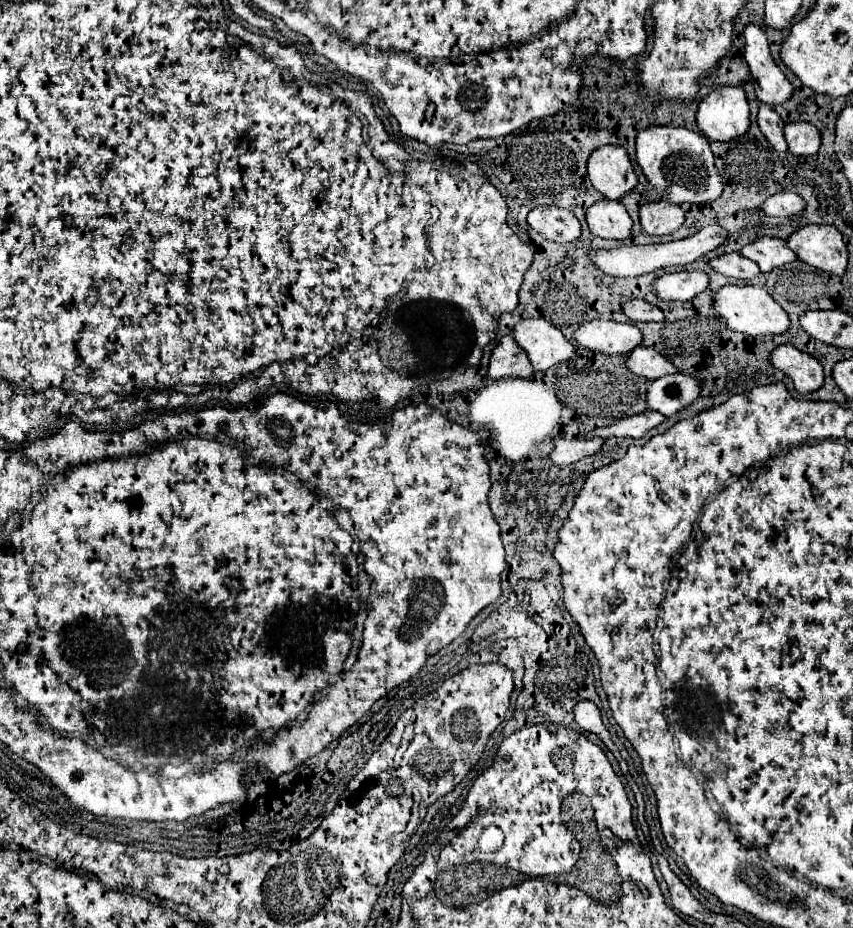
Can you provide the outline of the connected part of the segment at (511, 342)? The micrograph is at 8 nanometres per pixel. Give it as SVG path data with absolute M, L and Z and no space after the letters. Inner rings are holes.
M507 335L493 349L487 373L491 379L529 377L533 373L533 367L529 363L525 351L521 351L521 347L517 347L515 339L511 335Z

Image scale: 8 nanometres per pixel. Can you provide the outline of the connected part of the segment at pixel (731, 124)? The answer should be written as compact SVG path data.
M715 87L699 101L697 125L715 141L731 141L749 129L749 103L743 87Z

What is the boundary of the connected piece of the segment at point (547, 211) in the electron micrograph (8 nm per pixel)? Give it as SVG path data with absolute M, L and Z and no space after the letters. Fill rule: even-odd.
M553 205L531 209L527 215L527 223L537 233L555 243L571 243L581 235L581 225L577 217L571 211Z

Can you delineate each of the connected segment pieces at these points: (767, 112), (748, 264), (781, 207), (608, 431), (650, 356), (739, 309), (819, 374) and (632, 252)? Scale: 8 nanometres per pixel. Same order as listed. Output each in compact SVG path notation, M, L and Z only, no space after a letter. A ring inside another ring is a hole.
M761 103L759 115L757 115L757 125L759 125L761 133L765 135L765 139L767 139L777 151L787 151L787 143L785 143L785 137L783 137L783 127L785 127L785 123L783 123L781 117L773 111L773 107Z
M725 253L725 255L713 257L709 259L709 265L713 271L733 279L753 279L755 275L759 275L757 263L741 257L739 253Z
M783 191L783 193L771 195L769 199L765 199L761 209L769 217L789 217L789 215L801 213L805 209L805 203L797 193Z
M643 411L643 413L637 413L637 415L631 415L631 417L625 417L609 427L601 427L601 429L595 429L591 433L587 433L585 437L643 437L649 429L657 427L665 417L655 413L655 411Z
M635 347L629 353L625 365L631 373L635 373L639 377L645 377L645 379L651 379L651 381L677 371L673 367L673 363L669 363L661 353L657 353L651 347L649 349L647 347Z
M725 285L713 295L715 311L725 319L731 331L739 331L751 337L779 335L789 329L789 317L781 305L759 285Z
M779 345L771 351L771 365L789 375L799 393L817 391L823 385L823 367L809 353L793 345Z
M707 225L687 239L659 243L659 245L623 245L623 247L617 247L617 249L597 249L597 251L589 251L587 257L593 263L593 267L599 269L605 275L611 275L611 277L639 277L643 273L651 273L651 271L657 271L657 269L689 265L697 257L713 251L715 247L719 247L723 241L725 241L725 231L717 225Z

